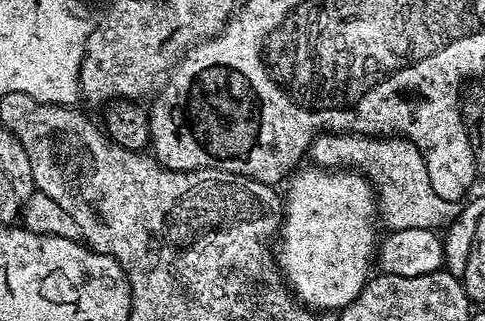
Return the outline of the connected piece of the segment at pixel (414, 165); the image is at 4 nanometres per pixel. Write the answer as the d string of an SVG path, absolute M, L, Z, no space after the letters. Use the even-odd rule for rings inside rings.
M326 132L313 139L307 156L318 168L361 173L373 186L377 216L380 223L382 220L386 224L389 232L408 230L411 227L444 230L461 213L462 201L443 198L431 186L423 154L407 139Z

